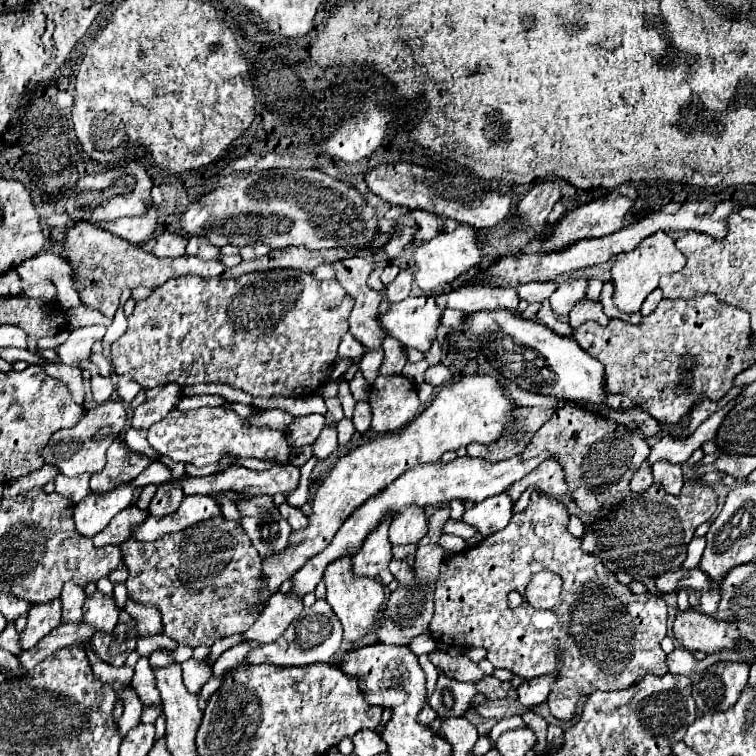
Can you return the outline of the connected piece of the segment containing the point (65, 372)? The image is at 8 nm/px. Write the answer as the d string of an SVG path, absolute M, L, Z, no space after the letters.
M51 363L39 365L39 367L45 369L51 377L57 377L57 379L65 381L65 383L71 387L71 391L73 391L75 401L83 401L85 391L83 391L83 387L81 387L83 383L79 383L79 381L81 381L81 371L79 371L79 369L73 369L73 367L69 367L69 365L51 365Z

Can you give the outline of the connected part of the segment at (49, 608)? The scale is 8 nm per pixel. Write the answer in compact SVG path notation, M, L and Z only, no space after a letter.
M61 601L33 605L29 609L27 627L21 633L21 649L33 649L47 633L61 625Z

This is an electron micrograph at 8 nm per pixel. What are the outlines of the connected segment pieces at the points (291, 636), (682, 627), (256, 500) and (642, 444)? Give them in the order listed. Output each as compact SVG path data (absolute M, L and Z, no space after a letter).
M317 599L311 607L305 607L299 613L299 617L291 621L291 625L277 641L253 649L245 657L245 663L273 663L279 667L305 667L311 663L331 663L341 647L341 641L343 641L343 627L337 615L333 613L333 609L325 599Z
M677 609L675 621L673 621L673 633L675 639L689 651L703 651L707 655L719 651L719 649L745 649L753 655L753 649L749 647L749 641L741 639L737 641L737 625L731 625L727 621L715 621L713 617L699 613L695 609Z
M237 493L237 509L241 515L239 523L261 557L277 555L289 545L291 527L279 515L273 497Z
M565 403L557 413L535 433L529 449L521 455L525 459L537 457L539 453L555 453L565 469L565 481L569 485L569 495L575 503L589 515L597 515L605 501L615 501L623 491L629 489L629 481L637 471L637 465L645 461L651 453L647 437L643 437L631 425L605 419L589 409L575 403Z

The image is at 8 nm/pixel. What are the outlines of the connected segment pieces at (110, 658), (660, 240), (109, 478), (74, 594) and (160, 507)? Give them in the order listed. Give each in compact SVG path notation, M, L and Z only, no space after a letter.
M121 617L115 625L115 629L111 633L107 631L97 631L91 641L93 641L93 649L99 657L103 657L105 663L111 665L125 665L129 653L135 651L137 645L137 627L133 625L133 621L123 621L127 617Z
M665 231L653 233L651 237L643 239L639 243L639 247L633 249L631 253L621 253L615 257L615 261L613 261L613 285L615 285L613 301L615 301L615 305L625 313L637 313L641 309L641 303L645 301L645 297L653 289L657 289L659 279L663 275L681 271L683 267L685 267L685 257L675 247L675 241Z
M117 439L109 449L105 469L97 475L91 475L91 489L97 493L99 491L107 493L127 481L133 481L151 463L153 461L147 455L129 449L123 441Z
M69 581L63 587L63 593L59 599L63 601L63 623L67 623L67 621L79 623L83 617L83 601L85 601L83 587Z
M161 483L155 491L155 497L151 501L151 507L149 507L149 513L155 515L155 517L163 517L163 515L169 515L169 513L175 513L177 507L181 505L183 501L183 491L179 485L175 483Z

